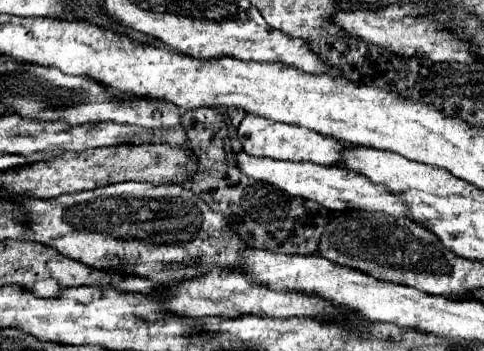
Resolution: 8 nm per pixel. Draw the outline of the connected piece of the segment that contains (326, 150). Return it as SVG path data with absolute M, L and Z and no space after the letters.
M245 116L245 120L237 128L239 140L245 142L245 154L249 156L265 156L265 158L275 158L275 160L291 160L291 162L315 162L321 166L337 166L341 162L341 152L345 150L345 144L321 136L315 130L303 128L303 126L291 126L291 124L279 124L271 122L267 118L259 116Z

